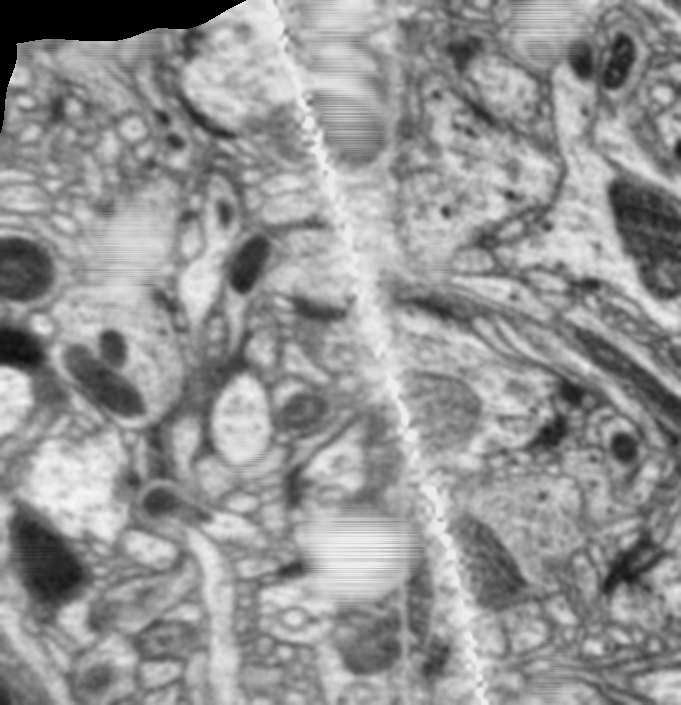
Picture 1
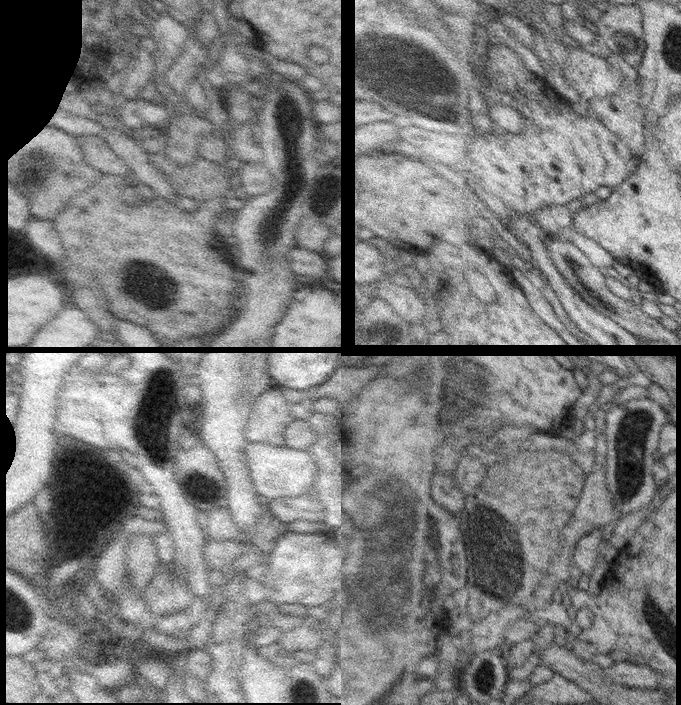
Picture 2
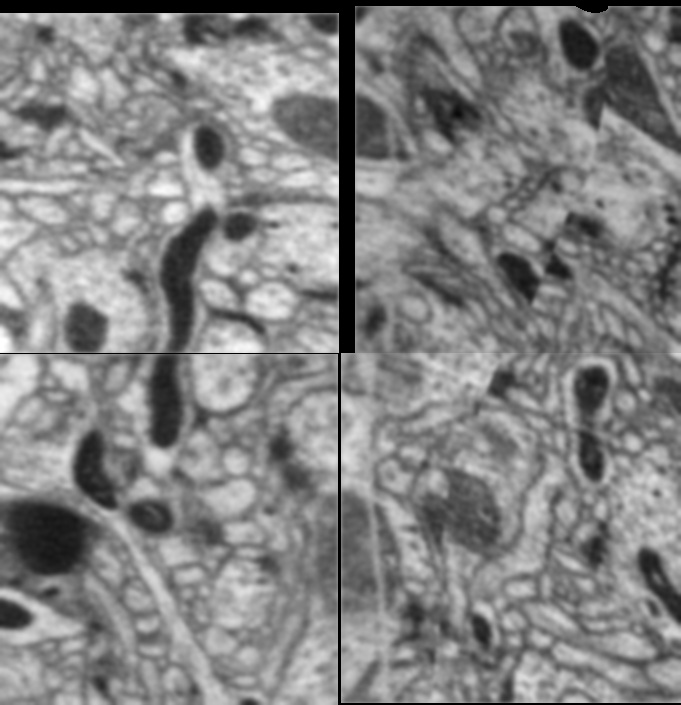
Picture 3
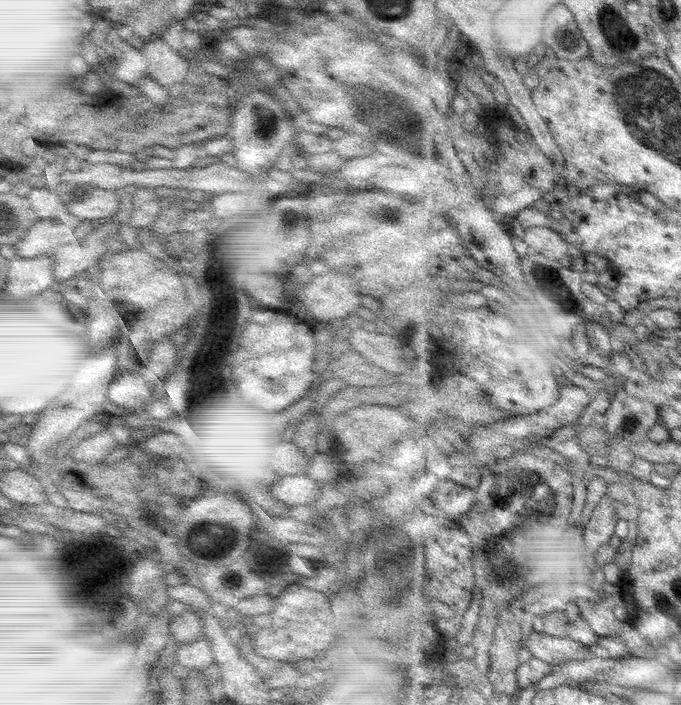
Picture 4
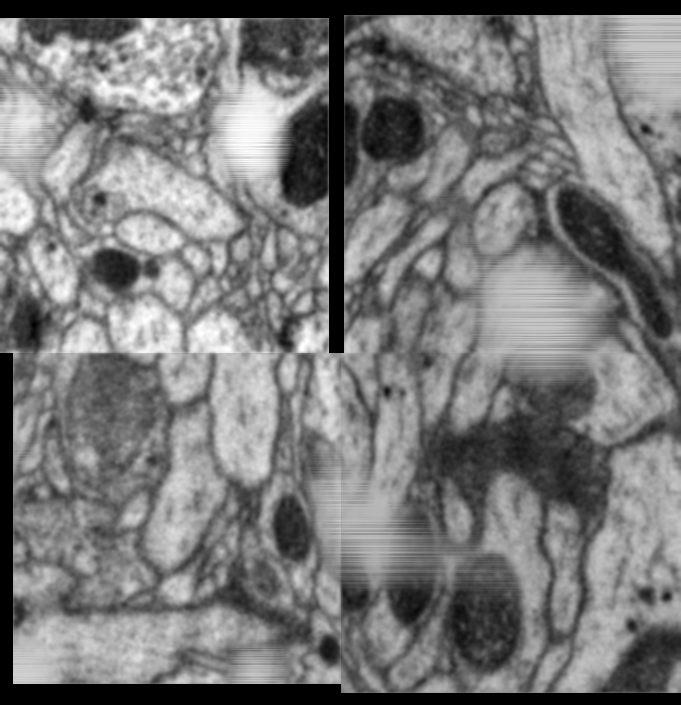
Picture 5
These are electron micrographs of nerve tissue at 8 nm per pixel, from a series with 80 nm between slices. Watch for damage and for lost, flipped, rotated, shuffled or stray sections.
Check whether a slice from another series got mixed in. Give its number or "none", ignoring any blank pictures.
5

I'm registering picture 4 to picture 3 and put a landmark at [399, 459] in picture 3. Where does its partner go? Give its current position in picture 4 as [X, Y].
[453, 485]

